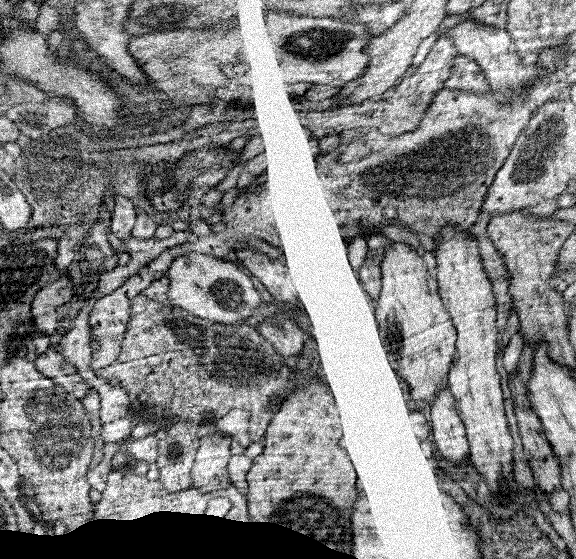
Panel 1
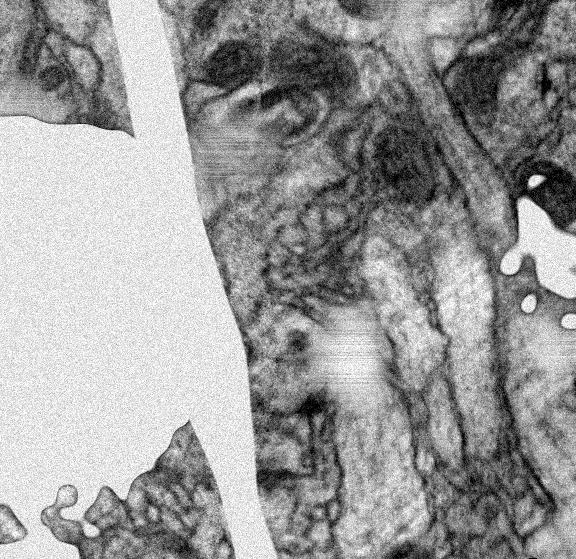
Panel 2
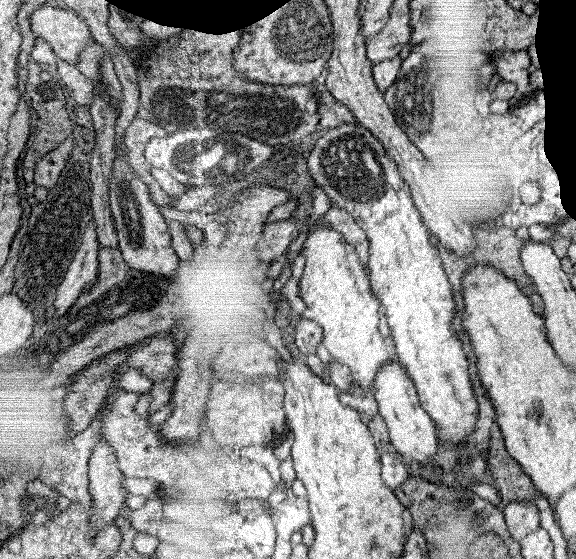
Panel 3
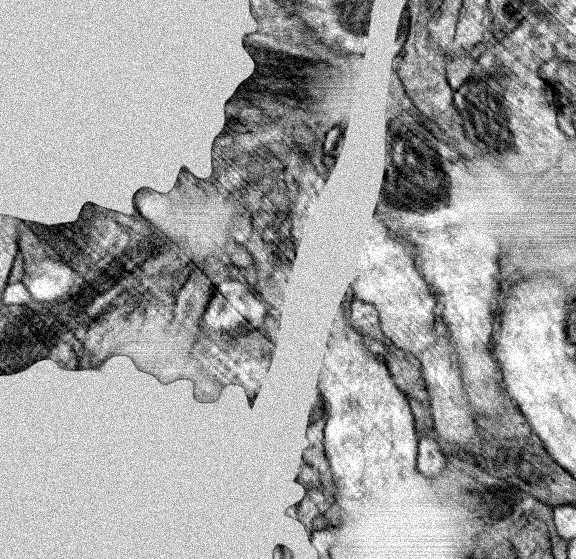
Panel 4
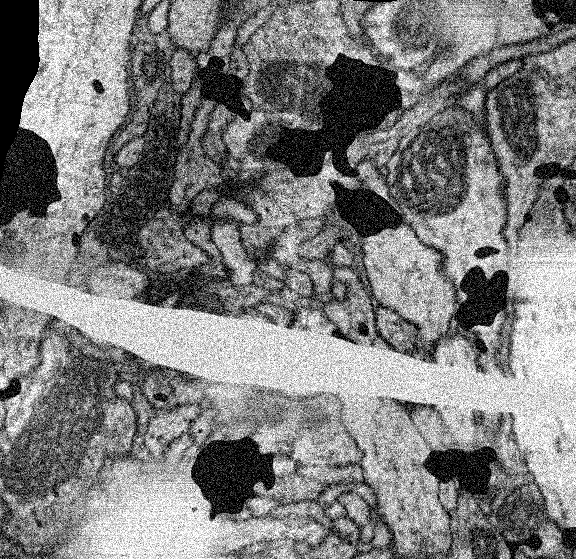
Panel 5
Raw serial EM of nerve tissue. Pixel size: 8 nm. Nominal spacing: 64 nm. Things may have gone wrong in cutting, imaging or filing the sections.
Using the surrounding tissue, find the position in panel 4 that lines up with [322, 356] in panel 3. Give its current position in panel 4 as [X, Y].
[377, 337]

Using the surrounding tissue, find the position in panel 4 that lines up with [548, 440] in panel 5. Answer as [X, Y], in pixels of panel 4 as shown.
[540, 393]

